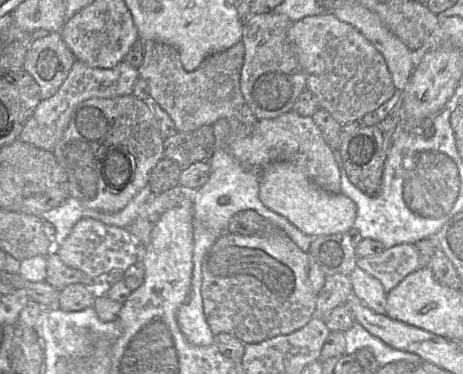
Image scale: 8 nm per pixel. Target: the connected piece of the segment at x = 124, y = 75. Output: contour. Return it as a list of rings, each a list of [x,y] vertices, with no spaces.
[[[76,60],[65,81],[57,92],[37,105],[33,114],[23,126],[18,140],[52,152],[66,131],[76,107],[90,98],[113,98],[132,95],[133,87],[139,78],[138,70],[125,60],[109,69],[89,67]]]

